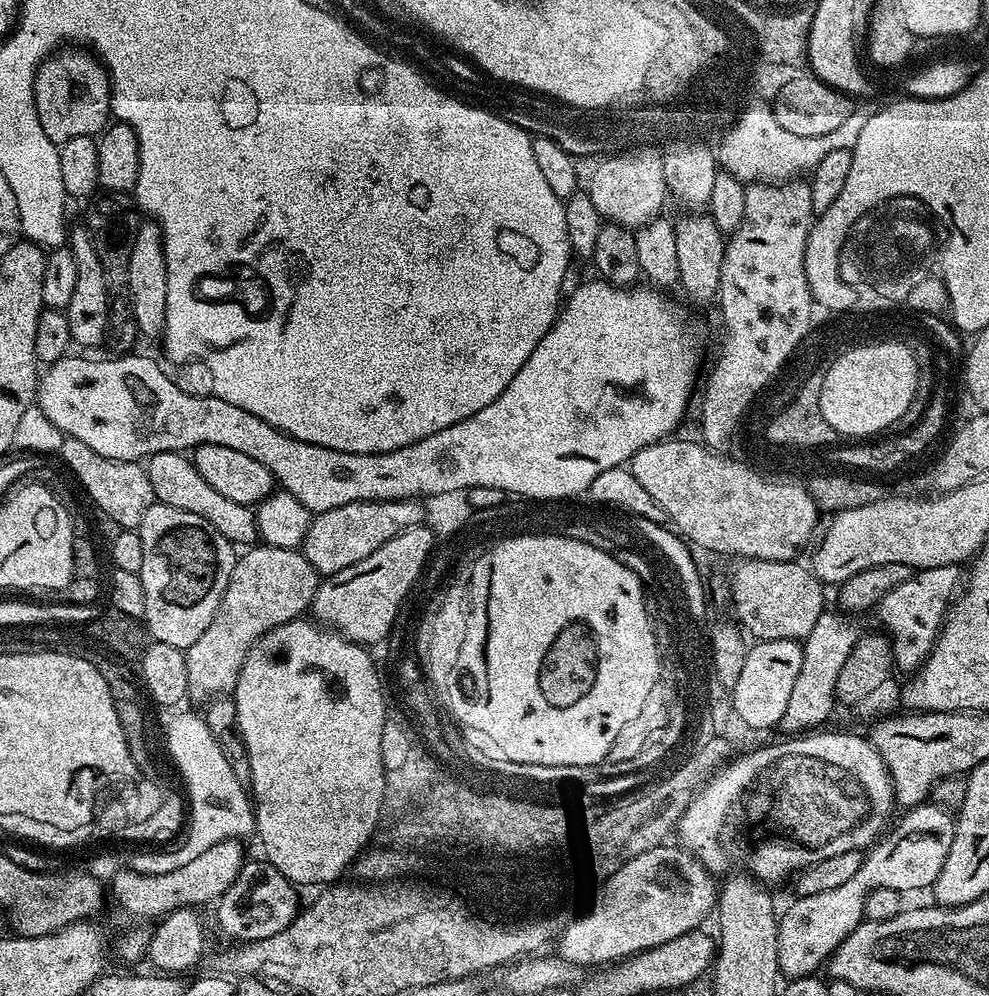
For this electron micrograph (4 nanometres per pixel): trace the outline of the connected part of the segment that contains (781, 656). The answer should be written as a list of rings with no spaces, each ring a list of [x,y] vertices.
[[[762,640],[753,643],[746,654],[746,666],[742,675],[730,689],[731,711],[748,728],[776,728],[782,714],[786,714],[786,702],[794,694],[794,682],[798,682],[798,670],[802,670],[804,645],[799,640]]]

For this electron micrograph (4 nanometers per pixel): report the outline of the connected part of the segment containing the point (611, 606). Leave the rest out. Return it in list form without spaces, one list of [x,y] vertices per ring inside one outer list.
[[[550,534],[546,540],[512,540],[511,546],[496,550],[496,576],[492,588],[492,625],[488,649],[484,653],[488,660],[490,680],[494,684],[494,696],[492,703],[485,706],[485,712],[476,712],[480,720],[472,720],[472,724],[476,724],[472,732],[484,735],[484,738],[495,738],[499,743],[499,755],[515,763],[582,767],[603,765],[622,726],[626,726],[626,722],[631,722],[638,710],[642,710],[650,689],[661,679],[659,676],[662,649],[656,643],[649,606],[645,603],[645,585],[611,551],[575,541],[574,538]]]

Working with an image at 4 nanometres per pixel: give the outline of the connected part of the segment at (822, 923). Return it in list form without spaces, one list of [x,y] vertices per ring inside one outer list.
[[[931,802],[917,804],[915,808],[907,809],[903,815],[900,825],[892,833],[889,831],[883,839],[867,849],[859,870],[849,880],[842,882],[842,886],[825,886],[821,892],[800,896],[785,912],[783,909],[779,913],[776,945],[778,946],[778,966],[785,977],[811,976],[817,970],[823,969],[833,950],[865,919],[864,902],[873,892],[879,889],[888,889],[907,894],[907,892],[916,892],[919,888],[928,890],[938,878],[938,874],[942,874],[946,854],[950,854],[950,842],[954,842],[956,833],[953,817],[945,809],[939,808],[938,805]]]

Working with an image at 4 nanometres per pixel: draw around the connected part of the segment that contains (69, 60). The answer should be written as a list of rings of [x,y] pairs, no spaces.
[[[68,46],[57,50],[36,71],[34,102],[40,128],[53,145],[65,144],[70,138],[79,136],[95,137],[104,131],[112,111],[112,83],[108,80],[108,69],[87,47]]]

